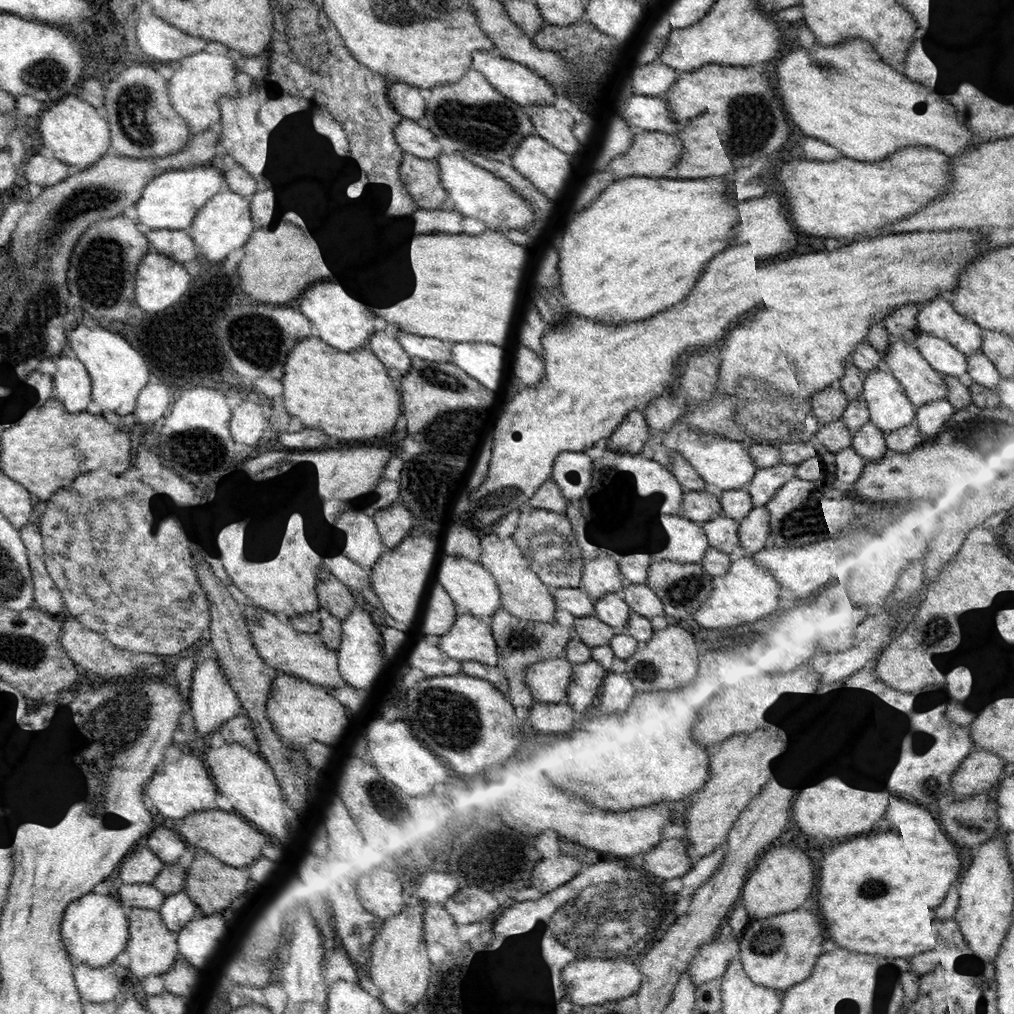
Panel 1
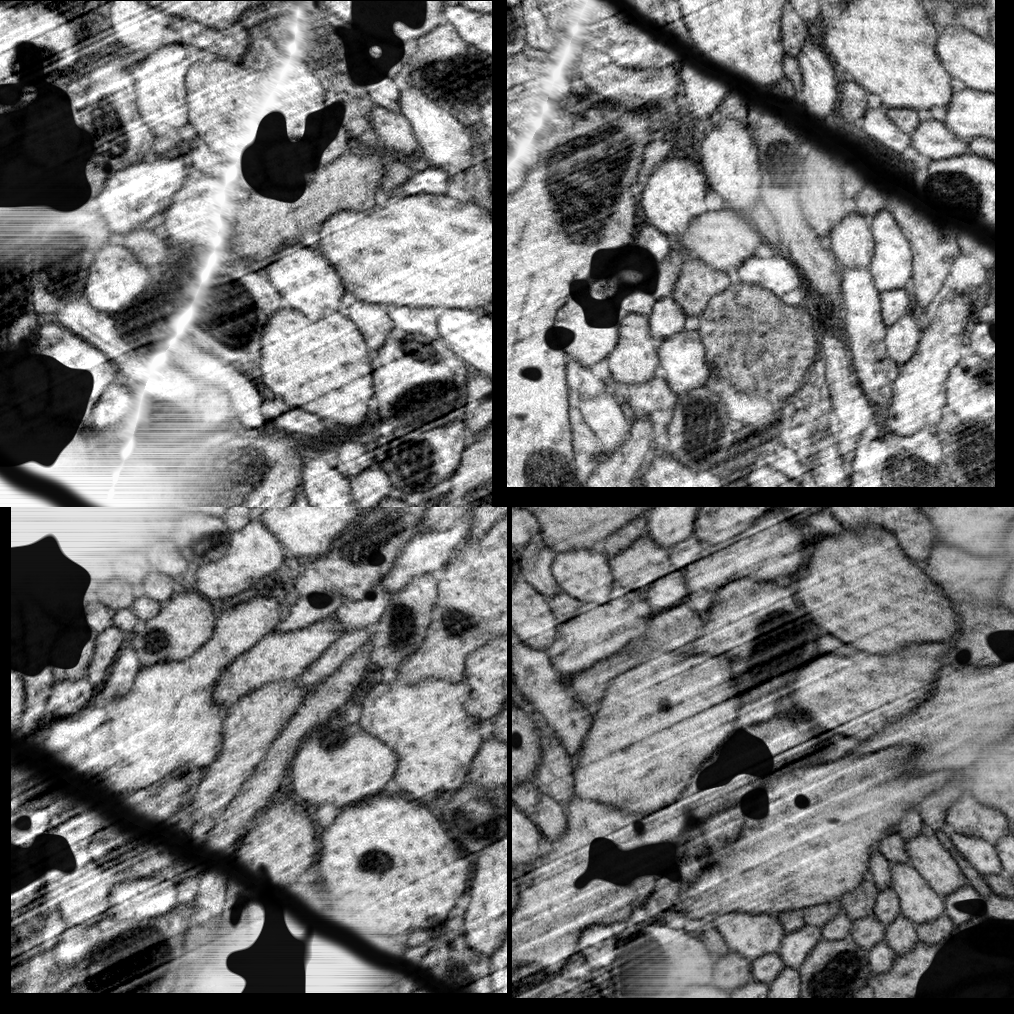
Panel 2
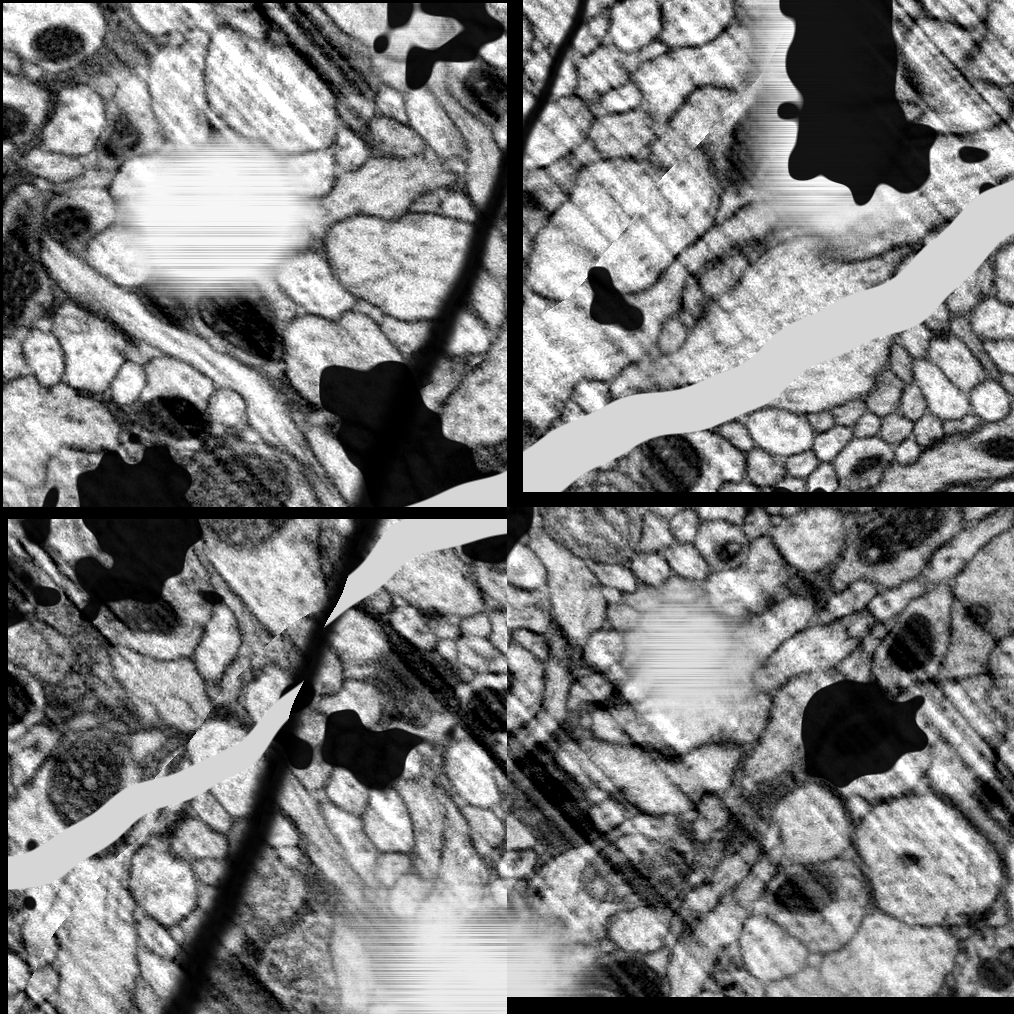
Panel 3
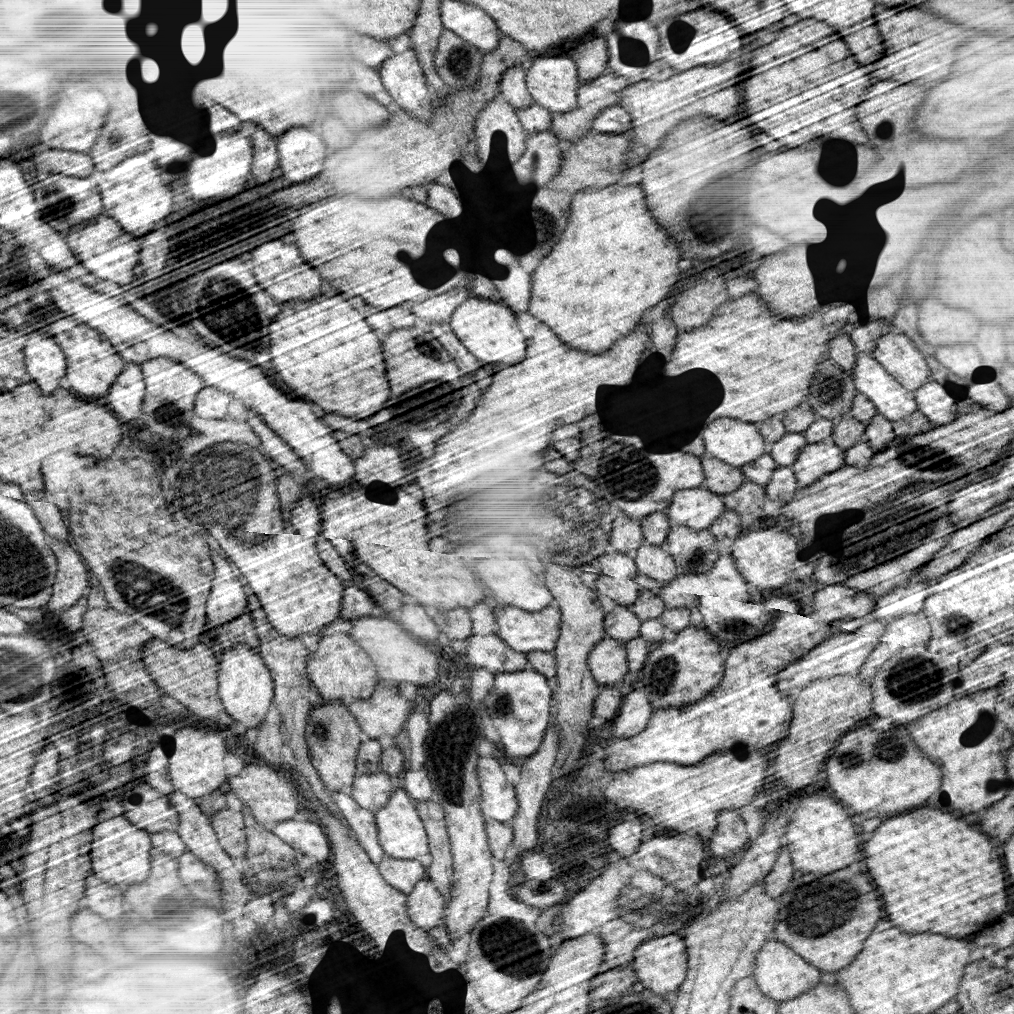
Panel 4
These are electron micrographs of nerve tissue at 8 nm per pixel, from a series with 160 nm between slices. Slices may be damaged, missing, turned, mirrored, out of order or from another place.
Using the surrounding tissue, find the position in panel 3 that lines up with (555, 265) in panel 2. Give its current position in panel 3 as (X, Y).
(84, 868)

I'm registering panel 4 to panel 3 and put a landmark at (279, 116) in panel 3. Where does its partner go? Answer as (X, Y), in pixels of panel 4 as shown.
(265, 103)

